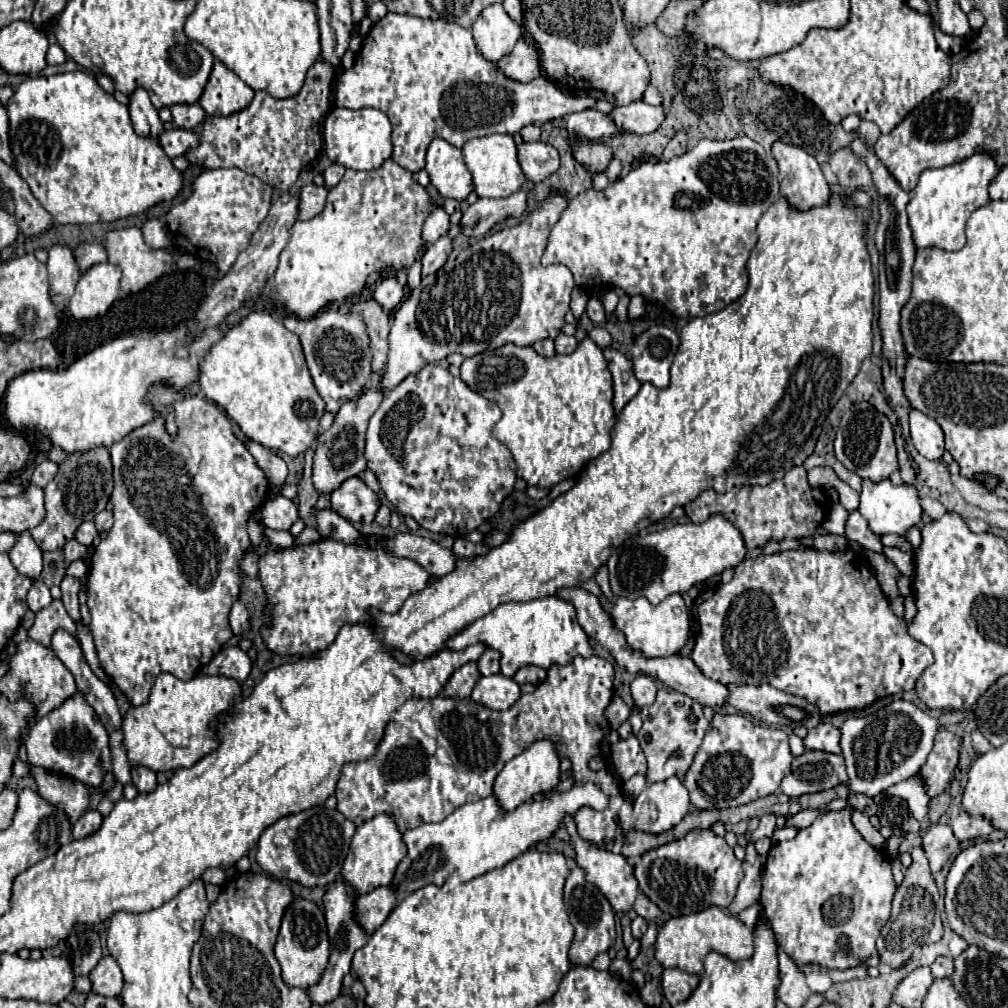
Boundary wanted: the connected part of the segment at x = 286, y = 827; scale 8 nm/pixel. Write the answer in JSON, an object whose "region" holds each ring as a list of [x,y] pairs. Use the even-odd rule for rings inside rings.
{"region":[[[312,807],[296,815],[286,815],[270,825],[258,841],[256,861],[276,879],[298,881],[306,887],[324,887],[338,879],[354,833],[356,825],[348,821],[338,809],[330,811],[326,807]]]}

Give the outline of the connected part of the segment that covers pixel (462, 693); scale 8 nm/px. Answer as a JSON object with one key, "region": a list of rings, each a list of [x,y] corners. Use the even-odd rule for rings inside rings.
{"region":[[[466,663],[464,667],[460,667],[452,673],[442,695],[452,697],[452,699],[466,699],[466,697],[470,697],[478,679],[480,679],[480,673],[476,669],[476,663]]]}

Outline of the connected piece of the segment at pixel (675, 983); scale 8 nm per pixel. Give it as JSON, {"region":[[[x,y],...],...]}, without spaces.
{"region":[[[664,969],[662,973],[664,997],[668,999],[670,1005],[678,1005],[692,995],[692,991],[698,987],[698,981],[700,981],[698,975],[688,975],[680,969]]]}

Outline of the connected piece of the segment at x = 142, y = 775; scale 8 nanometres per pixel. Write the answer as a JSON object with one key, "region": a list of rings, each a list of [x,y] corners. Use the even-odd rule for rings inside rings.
{"region":[[[144,765],[132,767],[132,783],[140,793],[148,793],[156,787],[156,773]]]}

